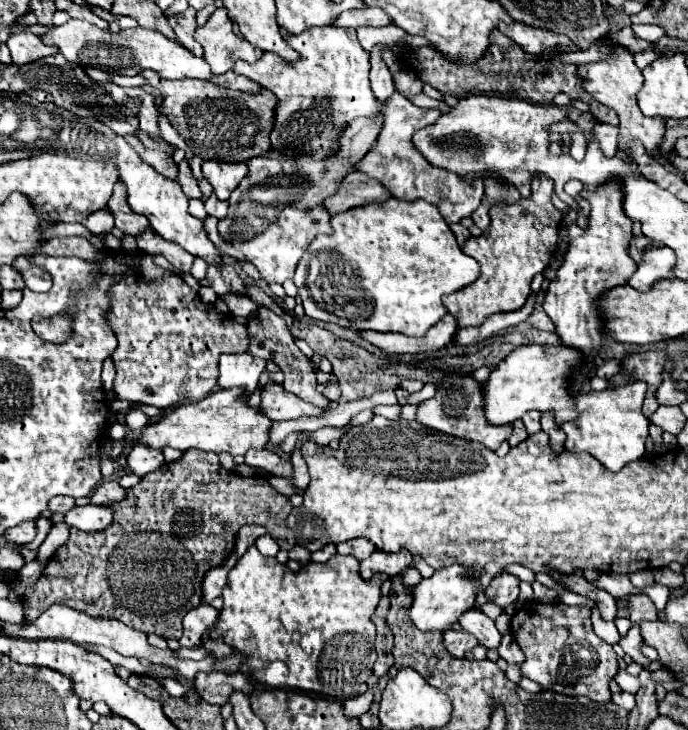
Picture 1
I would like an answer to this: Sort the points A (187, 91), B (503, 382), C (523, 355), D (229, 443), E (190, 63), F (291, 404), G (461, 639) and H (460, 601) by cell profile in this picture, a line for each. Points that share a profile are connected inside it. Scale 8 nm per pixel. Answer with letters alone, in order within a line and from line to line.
A
B C
D
E
F
G
H

